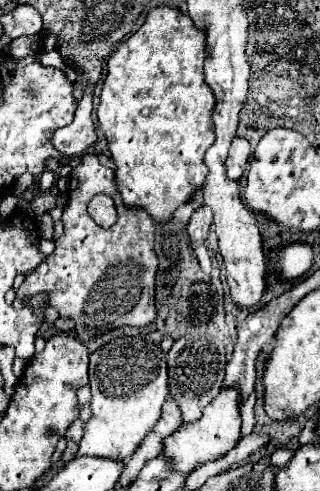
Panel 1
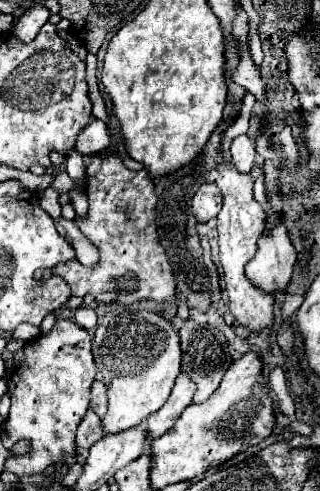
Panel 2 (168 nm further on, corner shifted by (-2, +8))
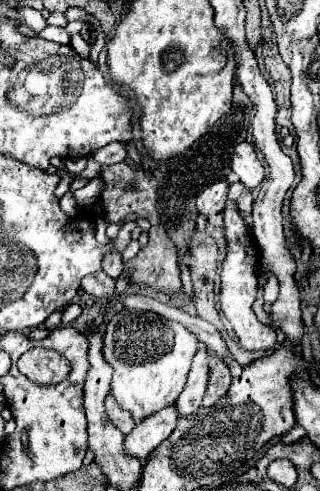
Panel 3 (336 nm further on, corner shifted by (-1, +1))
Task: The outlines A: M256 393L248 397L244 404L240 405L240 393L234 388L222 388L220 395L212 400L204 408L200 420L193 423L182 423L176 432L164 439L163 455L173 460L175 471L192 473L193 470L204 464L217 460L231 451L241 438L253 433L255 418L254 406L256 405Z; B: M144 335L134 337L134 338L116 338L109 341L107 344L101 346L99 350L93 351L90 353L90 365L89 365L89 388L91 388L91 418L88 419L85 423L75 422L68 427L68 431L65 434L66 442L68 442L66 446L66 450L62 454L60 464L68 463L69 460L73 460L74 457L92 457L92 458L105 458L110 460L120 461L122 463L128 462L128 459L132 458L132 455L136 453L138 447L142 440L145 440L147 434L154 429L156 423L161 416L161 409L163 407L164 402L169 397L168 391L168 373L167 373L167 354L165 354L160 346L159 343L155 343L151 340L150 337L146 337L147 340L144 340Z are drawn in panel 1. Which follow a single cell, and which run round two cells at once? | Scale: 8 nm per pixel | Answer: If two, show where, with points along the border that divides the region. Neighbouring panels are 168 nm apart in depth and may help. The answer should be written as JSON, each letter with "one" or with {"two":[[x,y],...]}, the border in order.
{"A":{"two":[[240,405],[239,435],[241,437]]},"B":{"two":[[84,423],[82,435],[74,453],[75,456]]}}

